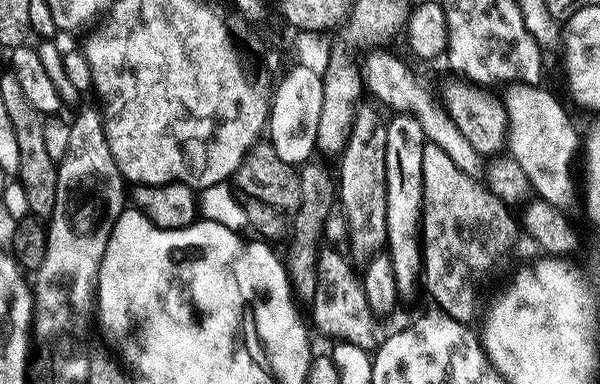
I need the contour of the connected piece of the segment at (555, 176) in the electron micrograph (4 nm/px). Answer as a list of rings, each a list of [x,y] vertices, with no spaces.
[[[509,83],[503,89],[502,103],[508,119],[506,148],[511,156],[516,159],[518,166],[522,166],[531,191],[539,199],[553,204],[555,208],[568,210],[568,207],[572,204],[572,172],[568,169],[568,163],[571,162],[575,150],[577,153],[578,136],[576,140],[576,128],[572,125],[567,110],[540,84]]]

